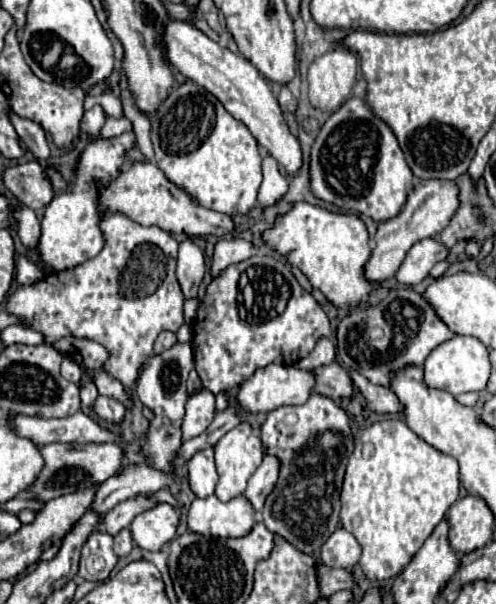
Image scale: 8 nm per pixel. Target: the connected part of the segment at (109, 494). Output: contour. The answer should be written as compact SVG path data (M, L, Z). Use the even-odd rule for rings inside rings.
M146 463L142 465L124 465L122 473L114 475L108 479L108 483L100 485L94 501L90 505L90 511L98 511L98 515L114 509L120 501L126 501L130 497L148 495L156 493L162 487L170 485L172 477L148 467Z

